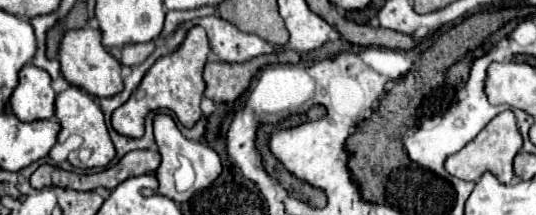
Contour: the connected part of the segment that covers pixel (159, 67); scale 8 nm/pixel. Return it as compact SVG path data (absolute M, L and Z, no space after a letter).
M191 27L183 39L183 43L169 55L159 57L153 67L145 73L137 89L131 93L129 101L123 103L113 115L111 125L117 133L125 137L141 137L143 135L143 119L149 111L155 109L169 109L177 115L177 119L185 127L193 127L201 119L199 103L203 99L205 81L203 81L203 65L209 55L209 39L205 35L203 27Z

